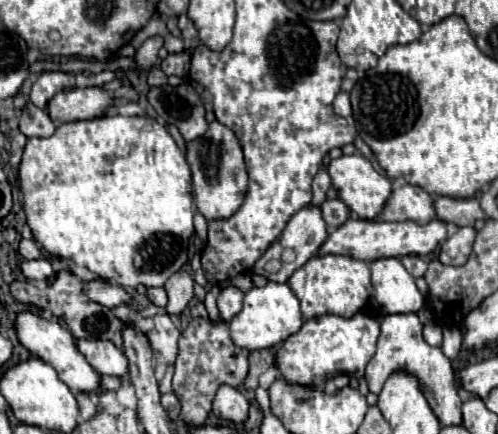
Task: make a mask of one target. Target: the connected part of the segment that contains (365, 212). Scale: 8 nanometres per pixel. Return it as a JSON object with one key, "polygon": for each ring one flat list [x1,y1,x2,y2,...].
{"polygon":[[350,154,350,156,340,156,330,160,328,164,328,174,332,178,332,186,338,192,338,198,362,220,372,220,378,216,378,212,382,210,384,202,388,200,390,192,392,192,392,184,386,176,378,174,370,160,364,158,362,154]]}

